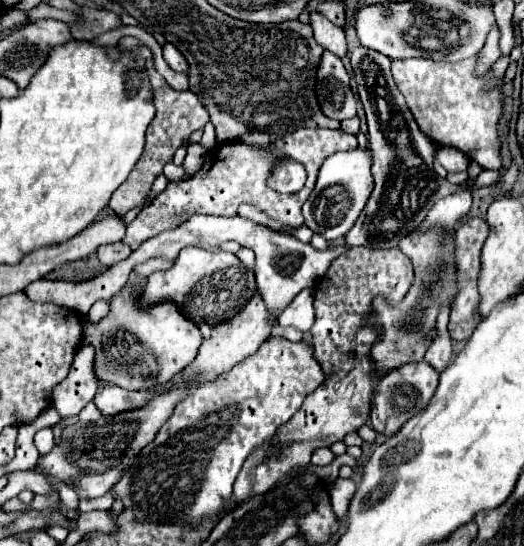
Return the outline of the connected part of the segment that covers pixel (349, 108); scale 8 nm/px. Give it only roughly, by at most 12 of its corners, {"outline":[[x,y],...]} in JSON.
{"outline":[[323,52],[315,92],[327,118],[355,116],[339,56]]}

